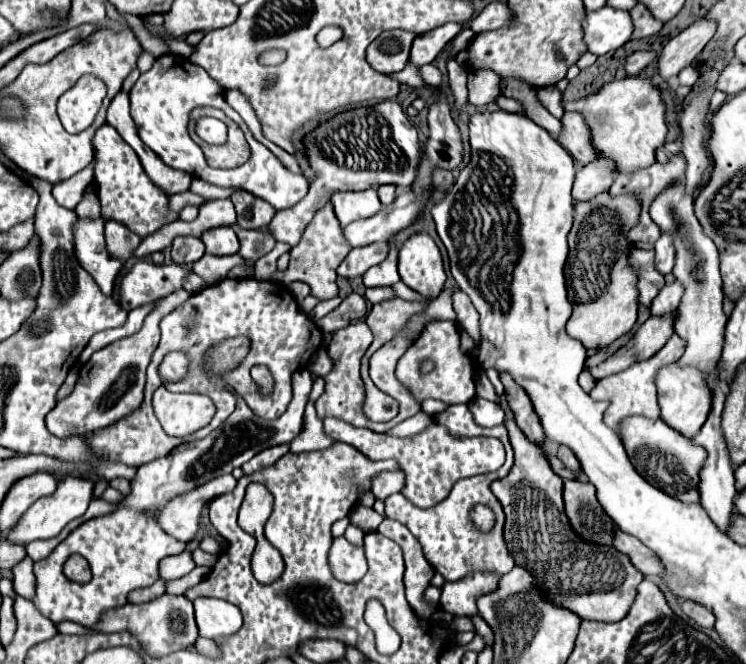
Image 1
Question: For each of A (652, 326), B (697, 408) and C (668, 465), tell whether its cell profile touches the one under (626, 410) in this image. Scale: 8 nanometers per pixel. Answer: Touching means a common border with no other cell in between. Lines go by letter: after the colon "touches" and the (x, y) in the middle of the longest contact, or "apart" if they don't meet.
A: touches (637, 361)
B: touches (656, 388)
C: touches (636, 415)

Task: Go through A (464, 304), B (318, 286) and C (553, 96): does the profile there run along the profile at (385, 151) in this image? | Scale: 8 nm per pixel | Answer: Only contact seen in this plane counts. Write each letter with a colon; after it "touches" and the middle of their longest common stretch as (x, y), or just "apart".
A: apart
B: touches (308, 224)
C: apart

